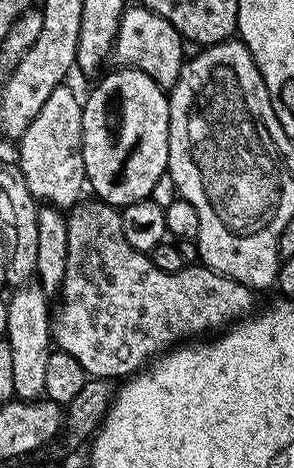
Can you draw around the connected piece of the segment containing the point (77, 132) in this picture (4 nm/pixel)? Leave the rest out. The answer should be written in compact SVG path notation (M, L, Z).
M62 83L47 95L47 103L39 107L39 115L31 119L31 127L23 131L17 145L17 161L23 179L31 191L31 195L36 197L38 202L44 203L49 207L56 207L62 211L68 211L82 200L84 190L87 185L85 175L85 164L83 163L83 101L69 83Z

